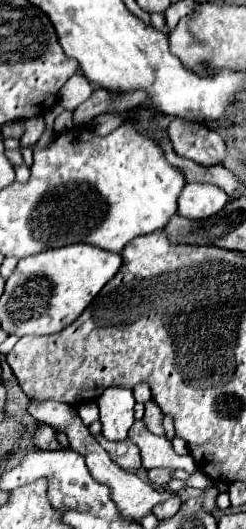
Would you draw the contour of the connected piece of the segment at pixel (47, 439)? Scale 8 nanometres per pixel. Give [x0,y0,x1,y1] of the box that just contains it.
[34,425,62,451]

